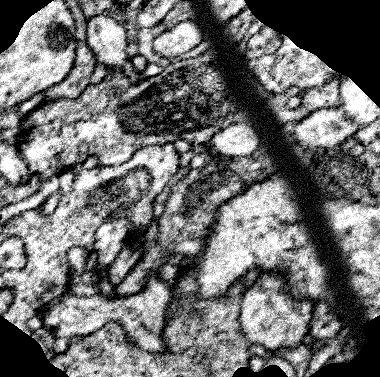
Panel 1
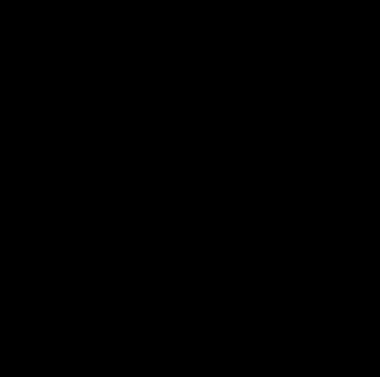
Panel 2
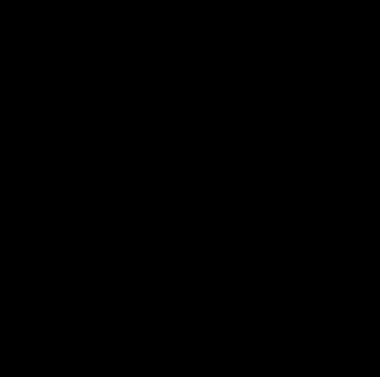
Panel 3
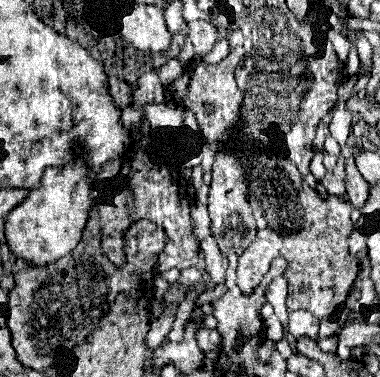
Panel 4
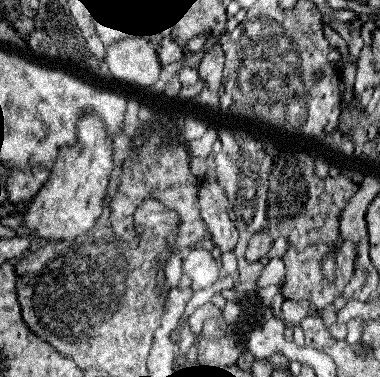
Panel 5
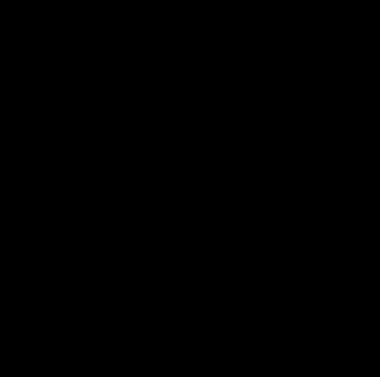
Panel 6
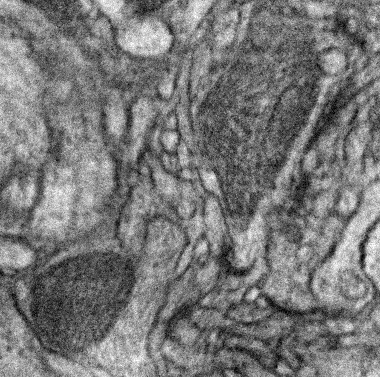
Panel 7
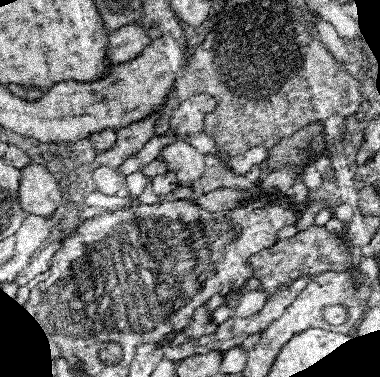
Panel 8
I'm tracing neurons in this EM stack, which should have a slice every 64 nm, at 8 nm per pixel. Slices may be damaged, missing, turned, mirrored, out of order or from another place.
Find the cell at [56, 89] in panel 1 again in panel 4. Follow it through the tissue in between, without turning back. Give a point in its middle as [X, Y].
[357, 188]

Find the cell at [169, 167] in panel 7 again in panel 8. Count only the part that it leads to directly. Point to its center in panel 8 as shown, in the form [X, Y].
[153, 169]

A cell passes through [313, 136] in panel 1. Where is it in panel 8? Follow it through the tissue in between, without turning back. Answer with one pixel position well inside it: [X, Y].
[40, 193]

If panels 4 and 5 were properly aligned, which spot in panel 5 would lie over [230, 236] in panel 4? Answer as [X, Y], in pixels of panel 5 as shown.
[240, 214]

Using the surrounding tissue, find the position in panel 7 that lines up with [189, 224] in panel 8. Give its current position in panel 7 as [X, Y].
[218, 175]

